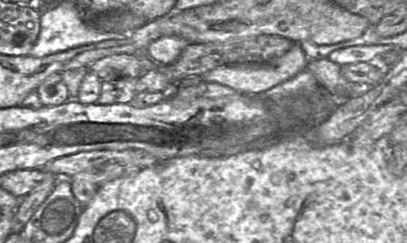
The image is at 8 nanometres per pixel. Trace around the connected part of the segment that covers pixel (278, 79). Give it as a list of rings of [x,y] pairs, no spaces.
[[[298,43],[269,64],[224,65],[204,73],[205,82],[218,83],[245,95],[259,95],[307,69],[309,59]]]

